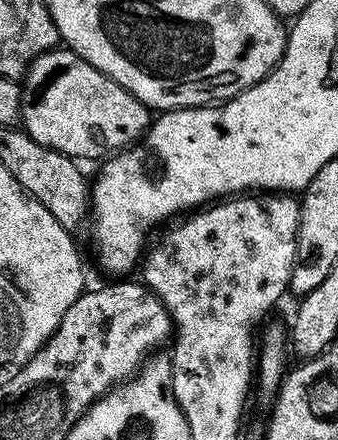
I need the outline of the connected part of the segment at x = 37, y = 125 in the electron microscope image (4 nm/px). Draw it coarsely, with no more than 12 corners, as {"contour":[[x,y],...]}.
{"contour":[[64,46],[19,87],[35,142],[81,162],[137,143],[139,98]]}

